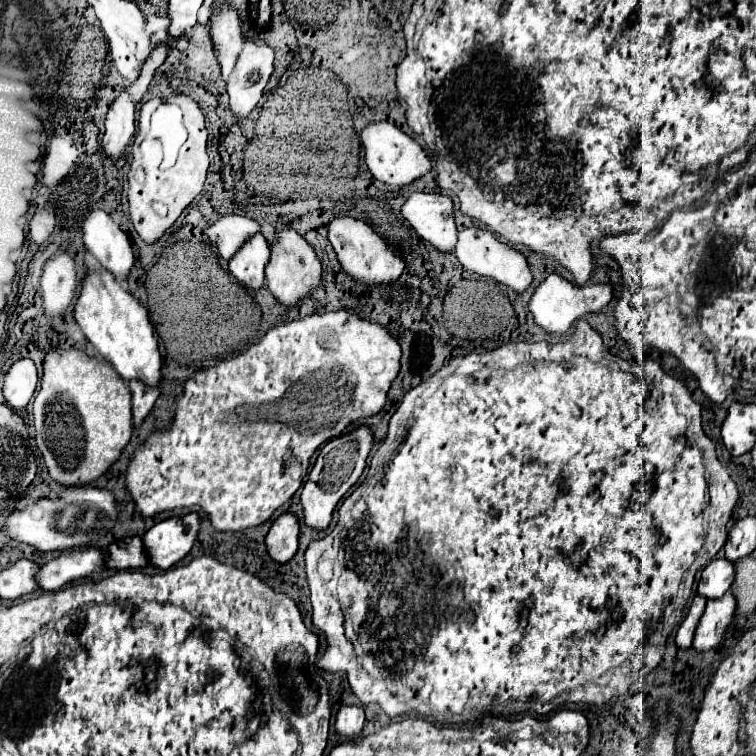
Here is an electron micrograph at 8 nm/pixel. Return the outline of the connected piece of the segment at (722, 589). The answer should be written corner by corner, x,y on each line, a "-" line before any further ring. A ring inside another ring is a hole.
713,559
701,573
701,581
697,585
697,593
705,599
723,597
733,583
733,563
727,559

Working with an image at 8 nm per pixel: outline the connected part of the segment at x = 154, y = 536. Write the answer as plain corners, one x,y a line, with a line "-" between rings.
189,513
185,517
169,517
153,525
143,535
143,547
145,553
149,553
149,565
165,571
179,563
193,547
197,531
197,513

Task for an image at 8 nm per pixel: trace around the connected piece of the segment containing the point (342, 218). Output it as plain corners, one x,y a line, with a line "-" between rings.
335,215
329,223
327,223
327,237
337,243
337,257
343,265
343,269
353,277
359,279
367,285
379,285
379,283
391,283
395,279
399,279
399,275
405,269
405,263
401,259
401,255
397,255
397,251
393,247
389,247
385,243
385,239
381,235
377,235
371,225
363,219
355,219
351,215

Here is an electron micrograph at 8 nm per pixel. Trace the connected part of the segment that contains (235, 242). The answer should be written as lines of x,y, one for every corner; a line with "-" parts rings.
223,215
219,221
205,227
203,233
217,247
223,259
231,259
251,235
259,233
259,223
243,215

